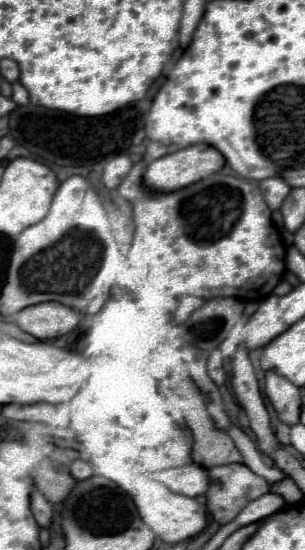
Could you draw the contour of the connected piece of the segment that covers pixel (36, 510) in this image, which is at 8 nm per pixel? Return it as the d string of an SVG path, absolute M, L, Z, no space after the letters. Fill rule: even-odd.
M33 491L31 493L31 513L33 513L37 525L47 529L53 519L53 505L39 491Z

